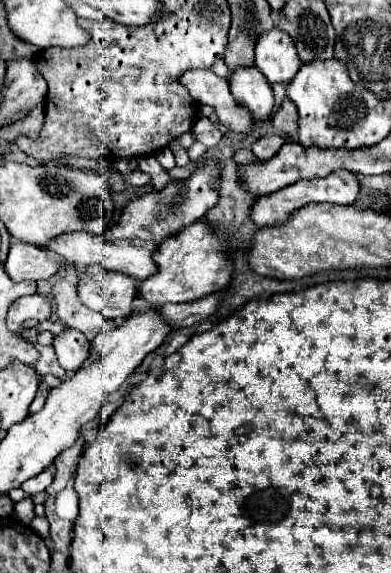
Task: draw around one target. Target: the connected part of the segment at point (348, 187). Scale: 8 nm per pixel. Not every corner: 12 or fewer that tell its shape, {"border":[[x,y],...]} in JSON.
{"border":[[349,171],[297,181],[251,205],[257,227],[281,225],[307,203],[353,205]]}

